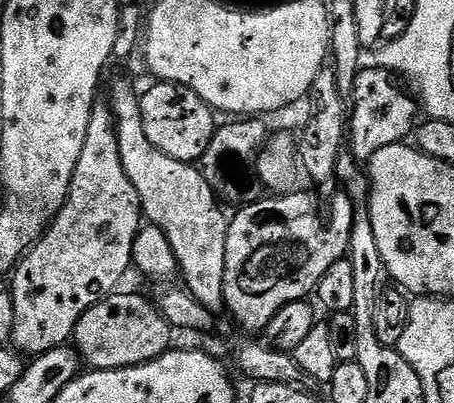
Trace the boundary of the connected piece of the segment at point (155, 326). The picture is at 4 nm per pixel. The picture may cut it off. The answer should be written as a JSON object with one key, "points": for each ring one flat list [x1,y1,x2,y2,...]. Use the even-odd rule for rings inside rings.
{"points":[[113,293,98,301,78,321,71,342,74,350,89,368,98,371,137,367,162,357,173,346,173,327,160,312,159,306,140,295]]}

